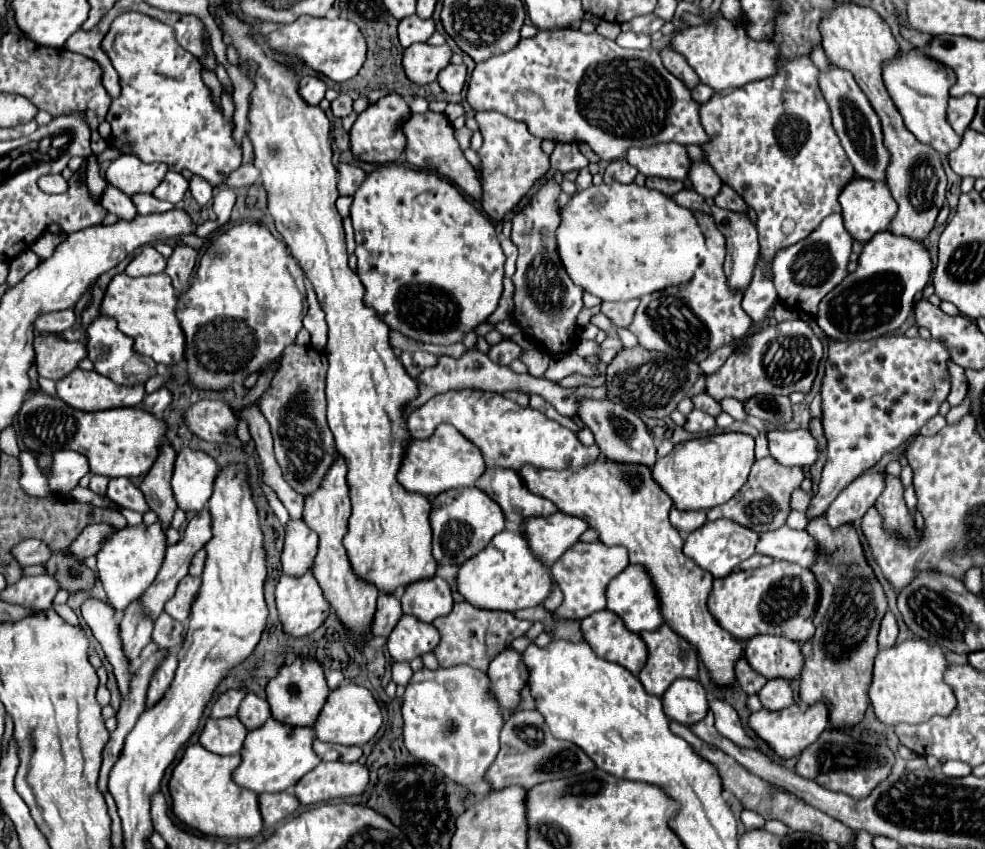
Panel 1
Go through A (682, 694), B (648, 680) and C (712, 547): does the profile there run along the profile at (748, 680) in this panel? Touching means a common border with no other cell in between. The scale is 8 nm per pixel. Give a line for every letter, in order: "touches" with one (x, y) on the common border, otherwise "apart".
A: apart
B: apart
C: apart

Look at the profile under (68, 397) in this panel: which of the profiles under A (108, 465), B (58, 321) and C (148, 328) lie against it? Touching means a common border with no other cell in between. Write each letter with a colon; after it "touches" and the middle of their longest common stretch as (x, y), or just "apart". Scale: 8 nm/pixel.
A: touches (93, 411)
B: apart
C: apart

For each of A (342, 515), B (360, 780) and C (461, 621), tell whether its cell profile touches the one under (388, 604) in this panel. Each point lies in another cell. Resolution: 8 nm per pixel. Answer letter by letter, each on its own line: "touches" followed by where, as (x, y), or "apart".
A: touches (373, 613)
B: apart
C: apart

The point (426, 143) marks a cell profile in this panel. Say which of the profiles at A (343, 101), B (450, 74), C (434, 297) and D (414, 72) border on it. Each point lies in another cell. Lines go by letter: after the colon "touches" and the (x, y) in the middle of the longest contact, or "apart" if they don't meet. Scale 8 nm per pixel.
A: apart
B: apart
C: touches (446, 179)
D: apart

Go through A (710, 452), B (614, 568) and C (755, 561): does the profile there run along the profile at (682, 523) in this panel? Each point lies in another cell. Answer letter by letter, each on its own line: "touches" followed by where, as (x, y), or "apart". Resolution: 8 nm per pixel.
A: touches (689, 510)
B: apart
C: apart

